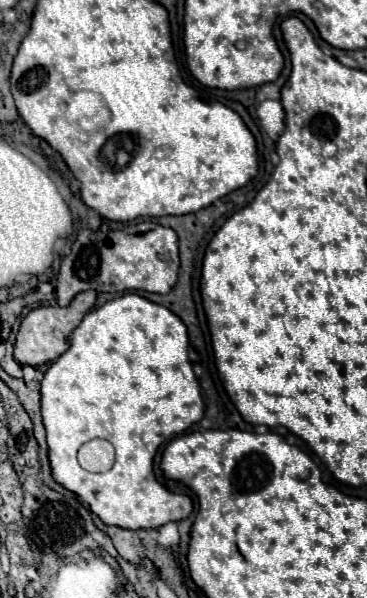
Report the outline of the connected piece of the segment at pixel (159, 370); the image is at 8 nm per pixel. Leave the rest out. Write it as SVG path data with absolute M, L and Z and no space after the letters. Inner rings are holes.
M125 294L87 312L81 324L69 334L67 342L67 352L47 368L41 380L41 416L47 432L49 464L55 482L75 492L107 526L141 530L161 528L167 522L187 518L193 510L191 498L169 492L153 474L157 448L203 418L199 382L187 358L189 338L185 324L165 306L153 304L137 294ZM93 438L109 440L115 448L115 464L103 474L85 472L77 462L79 446Z

